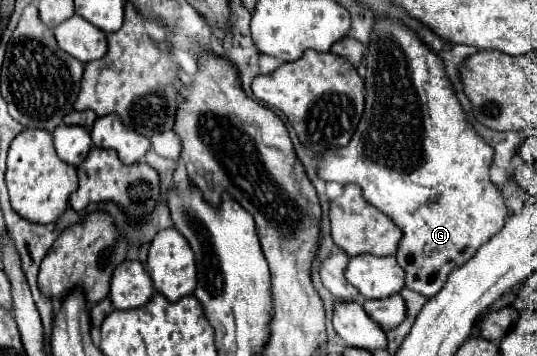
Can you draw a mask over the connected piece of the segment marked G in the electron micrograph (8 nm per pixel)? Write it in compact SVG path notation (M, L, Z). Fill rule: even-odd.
M378 19L374 23L374 33L370 37L370 45L368 45L368 69L366 69L366 109L364 115L360 119L360 125L356 129L356 133L352 135L350 143L346 147L340 149L326 149L320 153L318 157L318 177L322 181L336 181L340 185L348 185L348 183L356 183L362 189L362 197L374 205L376 209L380 209L382 213L386 213L402 231L402 239L398 243L398 251L396 251L396 259L398 265L406 271L406 287L414 289L416 293L422 293L424 297L434 297L446 283L446 277L450 275L450 271L454 271L456 267L464 265L486 241L490 241L490 237L494 233L498 233L504 227L504 217L506 217L506 207L504 207L504 197L498 191L498 187L490 181L490 163L492 163L492 147L476 135L476 131L472 129L472 125L466 121L466 115L456 99L456 93L452 89L452 83L448 81L446 73L444 73L444 63L440 61L440 57L430 51L426 45L420 43L420 39L416 37L416 33L412 33L412 29L404 27L402 23L394 23L388 19Z

